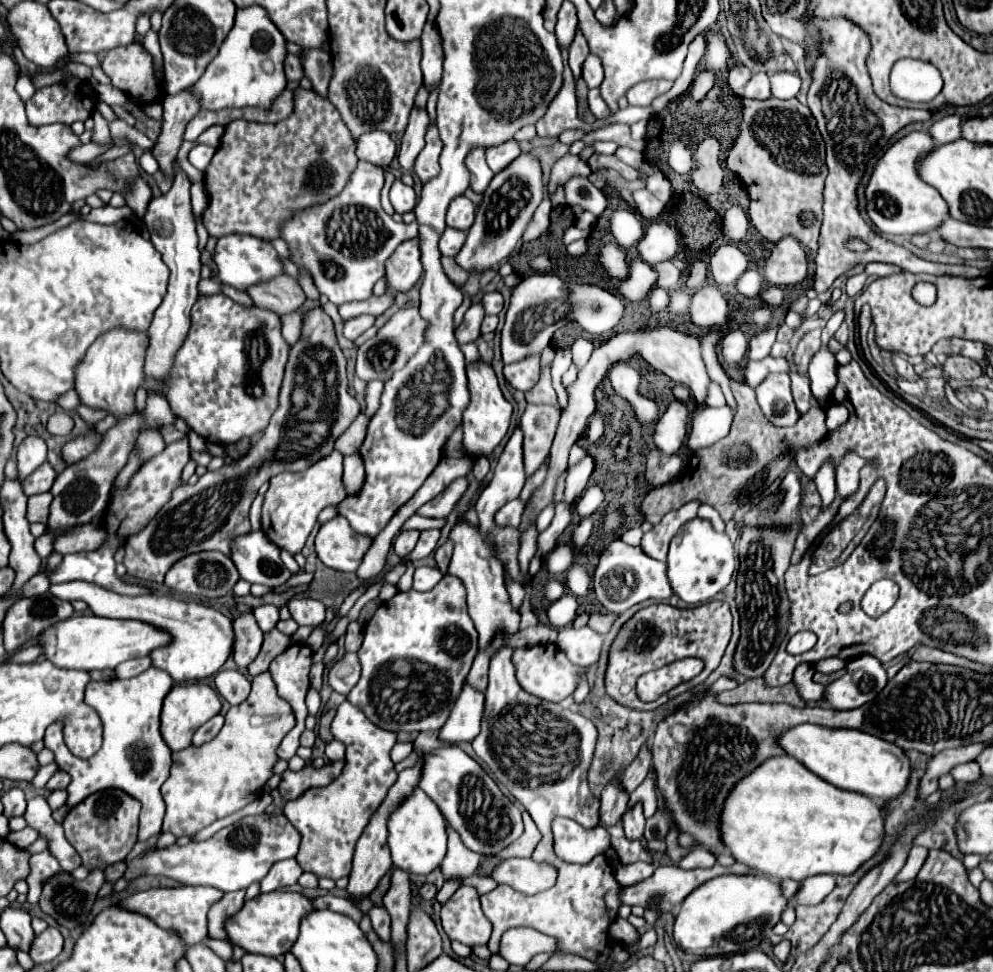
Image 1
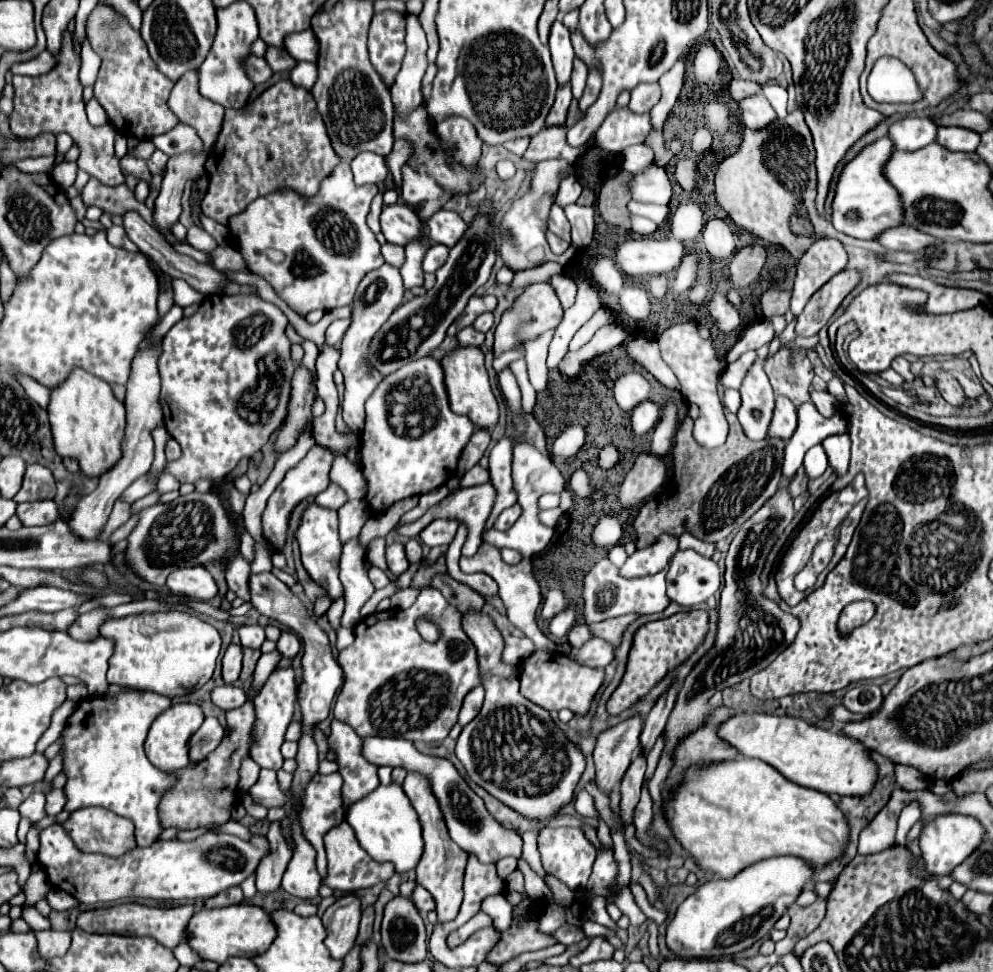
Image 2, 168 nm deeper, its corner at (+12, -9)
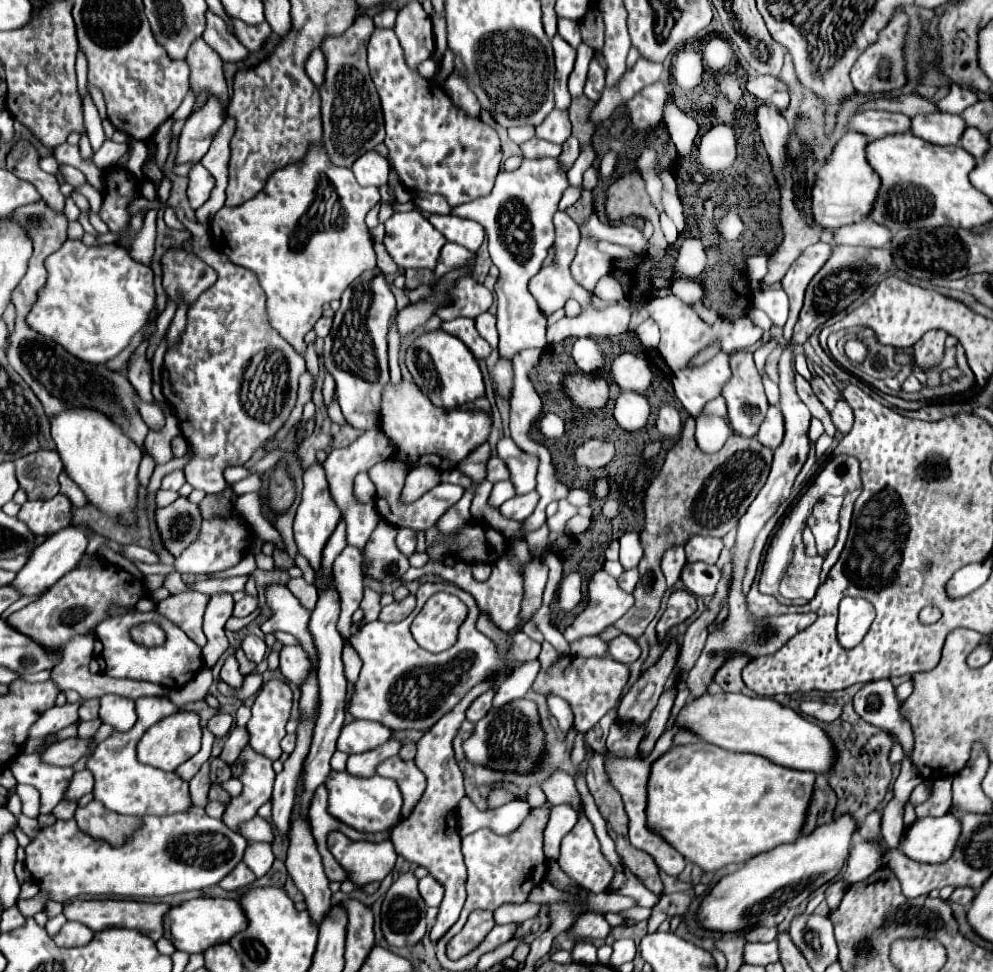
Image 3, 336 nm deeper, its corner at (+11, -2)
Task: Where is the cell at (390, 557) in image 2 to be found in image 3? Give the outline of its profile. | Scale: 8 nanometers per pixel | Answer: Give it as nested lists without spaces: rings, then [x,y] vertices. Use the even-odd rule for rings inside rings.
[[[380,519],[366,545],[366,555],[372,559],[372,565],[368,569],[370,577],[380,581],[398,581],[410,569],[408,557],[404,557],[394,545],[396,533],[398,527],[388,525],[384,519]]]

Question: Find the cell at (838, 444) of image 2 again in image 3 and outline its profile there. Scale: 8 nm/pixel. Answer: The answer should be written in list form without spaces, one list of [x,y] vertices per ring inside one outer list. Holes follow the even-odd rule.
[[[840,399],[840,401],[836,403],[836,409],[834,409],[830,415],[832,415],[832,423],[836,425],[836,429],[838,429],[842,435],[848,433],[848,429],[852,429],[854,413],[852,413],[852,407],[850,407],[844,399]]]

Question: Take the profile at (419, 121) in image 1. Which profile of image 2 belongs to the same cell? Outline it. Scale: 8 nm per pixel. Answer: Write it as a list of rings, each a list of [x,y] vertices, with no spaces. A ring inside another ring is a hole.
[[[407,14],[407,54],[403,58],[401,70],[395,78],[395,84],[391,88],[393,104],[395,108],[413,108],[415,104],[423,102],[421,96],[421,80],[427,70],[427,40],[425,32],[419,24],[419,16]]]

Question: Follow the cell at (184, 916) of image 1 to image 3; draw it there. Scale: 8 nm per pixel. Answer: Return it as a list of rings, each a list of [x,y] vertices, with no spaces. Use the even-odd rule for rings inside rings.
[[[76,899],[68,905],[64,905],[64,915],[68,921],[80,921],[92,931],[104,931],[110,927],[128,927],[128,929],[140,929],[150,939],[158,941],[164,935],[164,915],[172,909],[168,903],[138,903],[138,901],[82,901]]]

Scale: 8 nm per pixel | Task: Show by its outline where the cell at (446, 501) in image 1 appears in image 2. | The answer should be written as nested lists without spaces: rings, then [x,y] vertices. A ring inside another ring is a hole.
[[[491,484],[455,490],[455,492],[447,494],[441,502],[437,502],[435,506],[431,506],[419,520],[409,522],[409,524],[401,524],[401,526],[395,528],[395,532],[401,534],[401,536],[419,536],[419,532],[421,532],[425,526],[429,526],[433,520],[437,520],[437,518],[457,518],[461,524],[465,524],[465,526],[469,528],[469,536],[467,536],[467,542],[465,542],[465,546],[463,546],[463,556],[475,556],[475,552],[479,550],[479,544],[481,544],[481,532],[485,530],[487,518],[489,518],[489,514],[491,514],[493,504],[495,504],[495,496],[497,496],[497,490],[495,490]]]

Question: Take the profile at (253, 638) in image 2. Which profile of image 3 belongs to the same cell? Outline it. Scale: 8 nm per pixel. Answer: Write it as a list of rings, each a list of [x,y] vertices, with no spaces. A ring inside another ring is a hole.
[[[252,633],[244,635],[242,649],[244,649],[246,657],[250,661],[254,661],[254,663],[260,663],[264,659],[264,655],[266,655],[266,643],[264,643],[264,639],[260,639],[258,635],[252,635]]]

